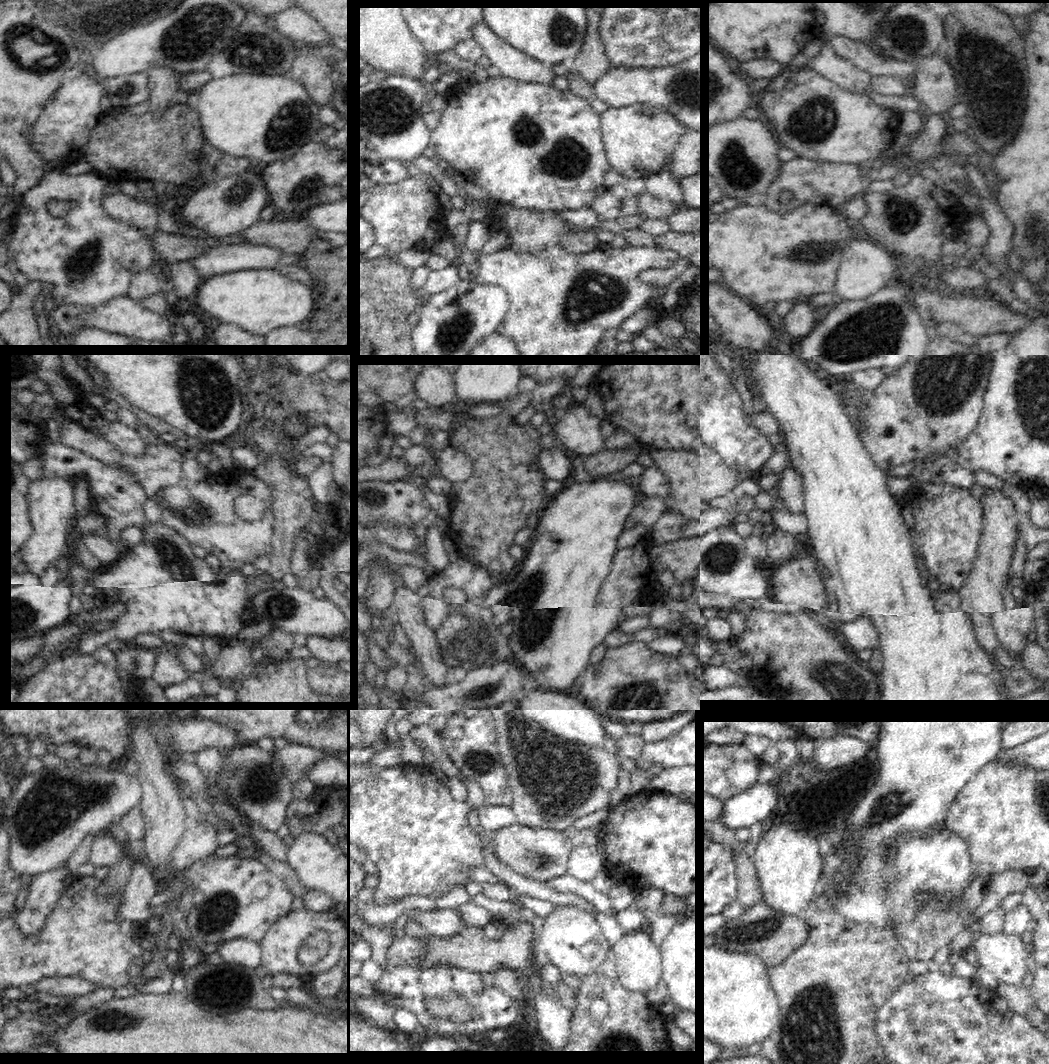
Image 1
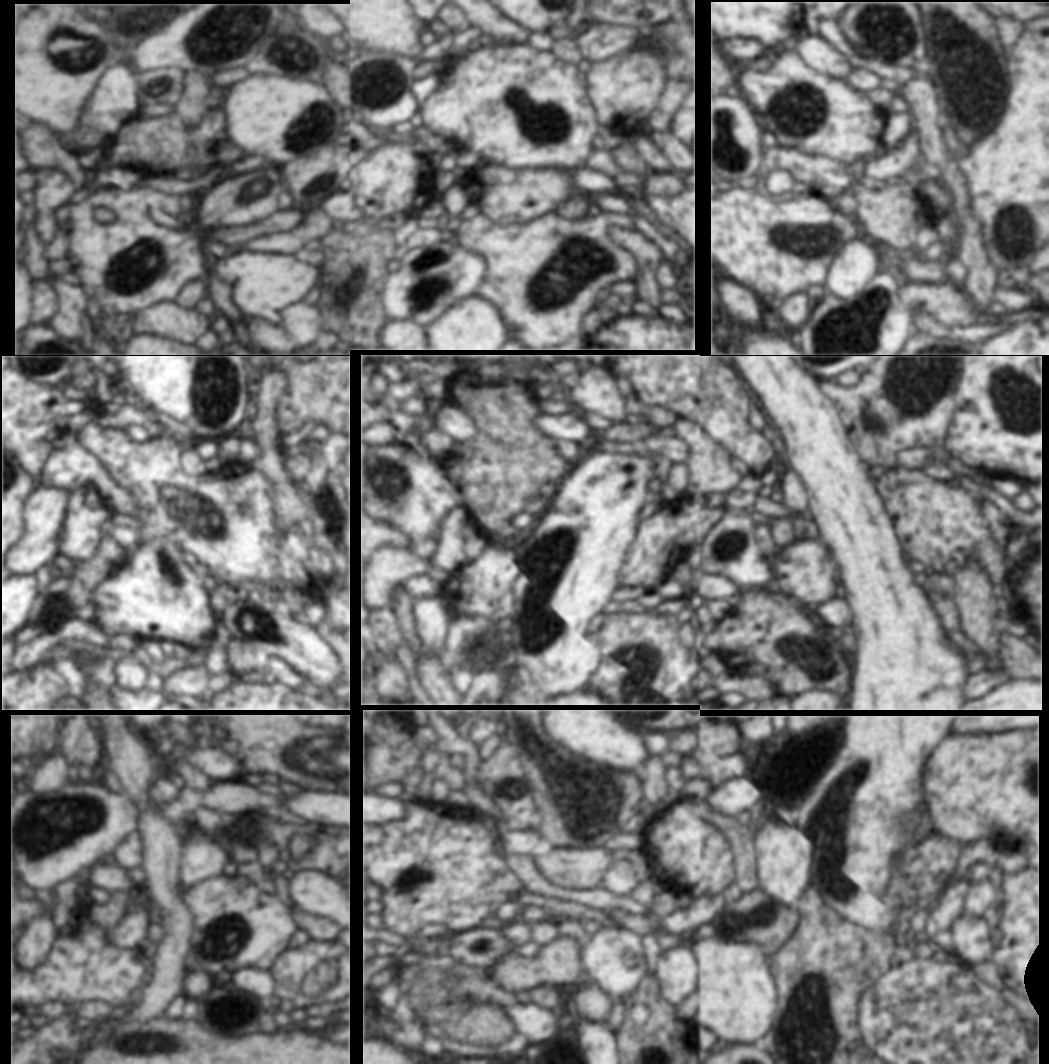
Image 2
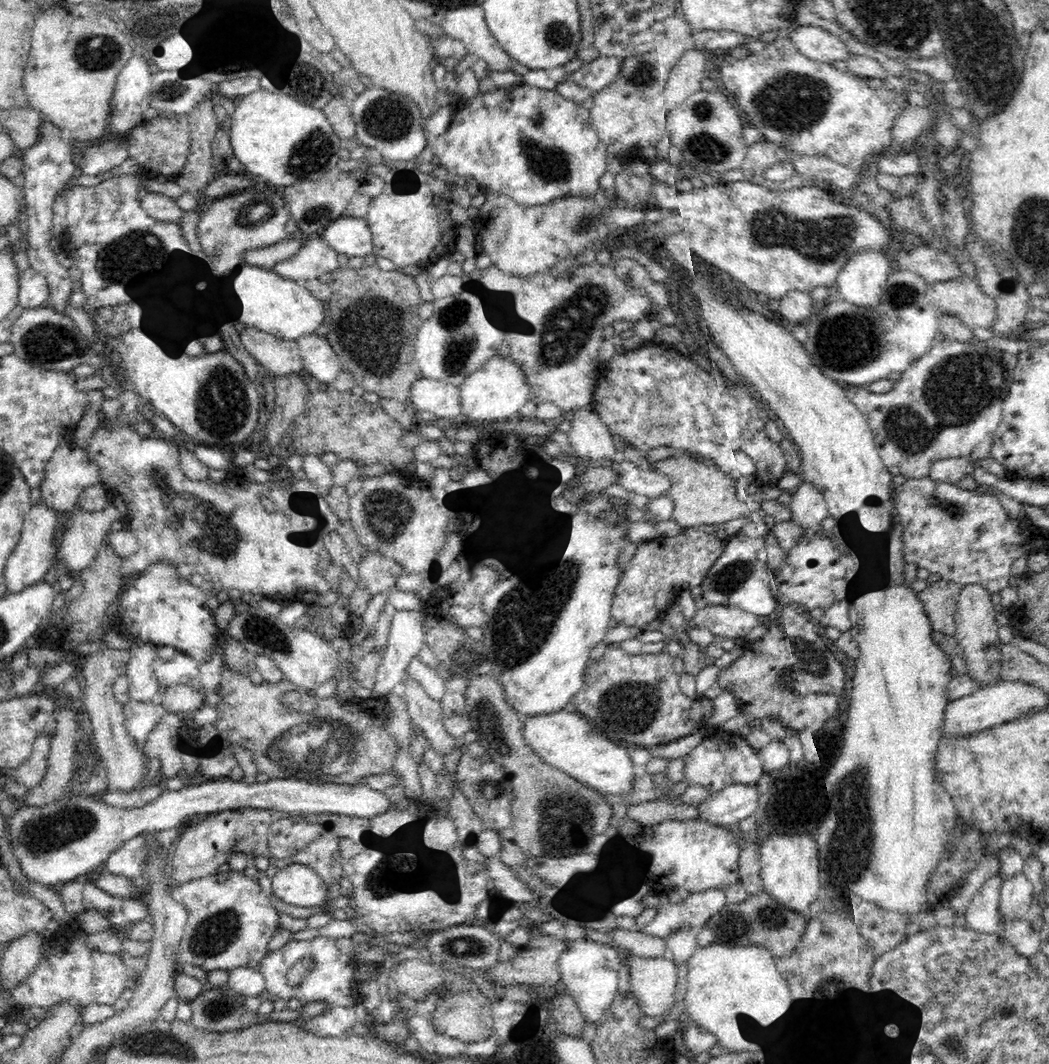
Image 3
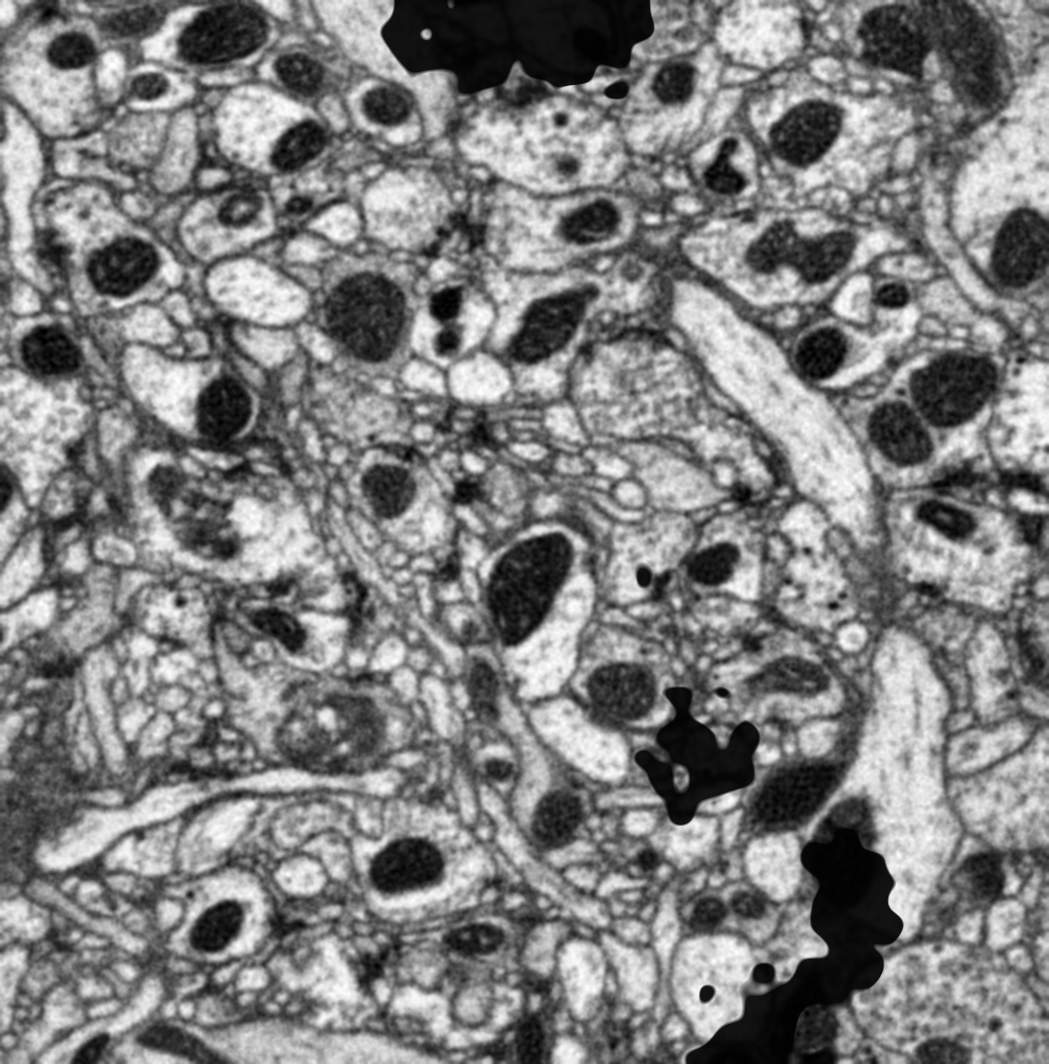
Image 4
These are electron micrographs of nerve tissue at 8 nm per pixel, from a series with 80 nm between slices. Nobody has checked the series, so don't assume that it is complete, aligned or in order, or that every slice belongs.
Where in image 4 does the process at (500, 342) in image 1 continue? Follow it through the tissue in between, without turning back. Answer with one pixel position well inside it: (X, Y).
(481, 381)

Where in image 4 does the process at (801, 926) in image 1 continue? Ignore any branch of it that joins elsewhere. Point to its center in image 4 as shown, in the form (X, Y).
(738, 908)

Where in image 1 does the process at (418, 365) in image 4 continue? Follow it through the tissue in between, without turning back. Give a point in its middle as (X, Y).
(436, 386)

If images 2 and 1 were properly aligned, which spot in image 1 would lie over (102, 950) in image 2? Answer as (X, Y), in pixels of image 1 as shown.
(96, 929)

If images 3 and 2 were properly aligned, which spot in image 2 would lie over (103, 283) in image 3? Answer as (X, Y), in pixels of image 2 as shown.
(112, 297)

